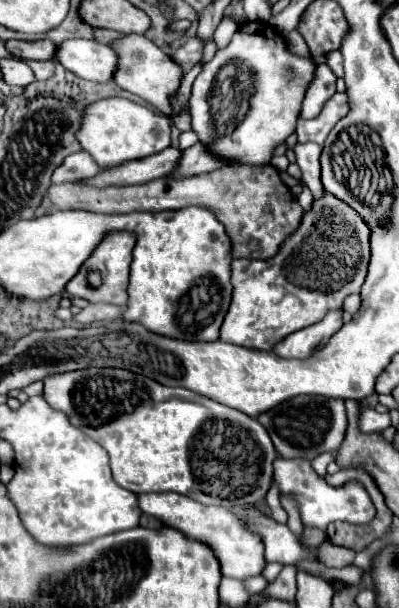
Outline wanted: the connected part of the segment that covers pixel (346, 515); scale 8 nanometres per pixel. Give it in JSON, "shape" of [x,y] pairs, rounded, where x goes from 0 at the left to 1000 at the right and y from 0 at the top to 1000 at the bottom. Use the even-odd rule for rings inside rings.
{"shape":[[[694,752],[689,755],[689,794],[704,814],[724,814],[729,821],[739,821],[764,867],[820,873],[820,863],[835,857],[870,857],[870,860],[910,863],[910,860],[930,860],[930,854],[940,850],[940,831],[930,827],[930,817],[920,814],[905,794],[875,791],[865,798],[835,801],[789,778],[774,755]]]}

